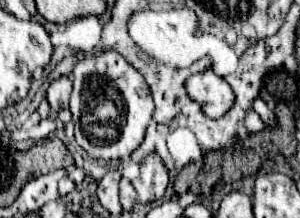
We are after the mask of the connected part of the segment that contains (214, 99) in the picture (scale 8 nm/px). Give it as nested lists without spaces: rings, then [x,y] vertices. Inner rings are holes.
[[[212,70],[194,74],[186,80],[188,96],[198,102],[206,116],[222,118],[234,104],[234,92],[230,84],[216,76]]]

